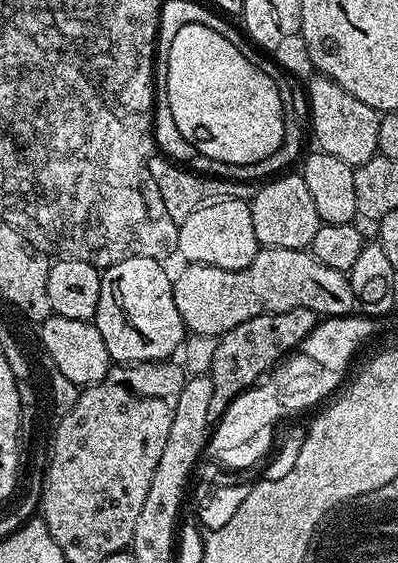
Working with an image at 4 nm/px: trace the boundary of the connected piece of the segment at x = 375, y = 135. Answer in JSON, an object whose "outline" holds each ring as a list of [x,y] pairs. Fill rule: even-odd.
{"outline":[[[322,74],[312,75],[311,81],[306,81],[305,89],[308,106],[310,108],[310,135],[316,140],[318,151],[333,154],[333,158],[341,158],[341,162],[352,166],[358,166],[369,162],[379,152],[379,121],[380,113],[374,112],[361,98],[353,98],[349,90],[345,90],[337,82],[333,82],[328,76]]]}

